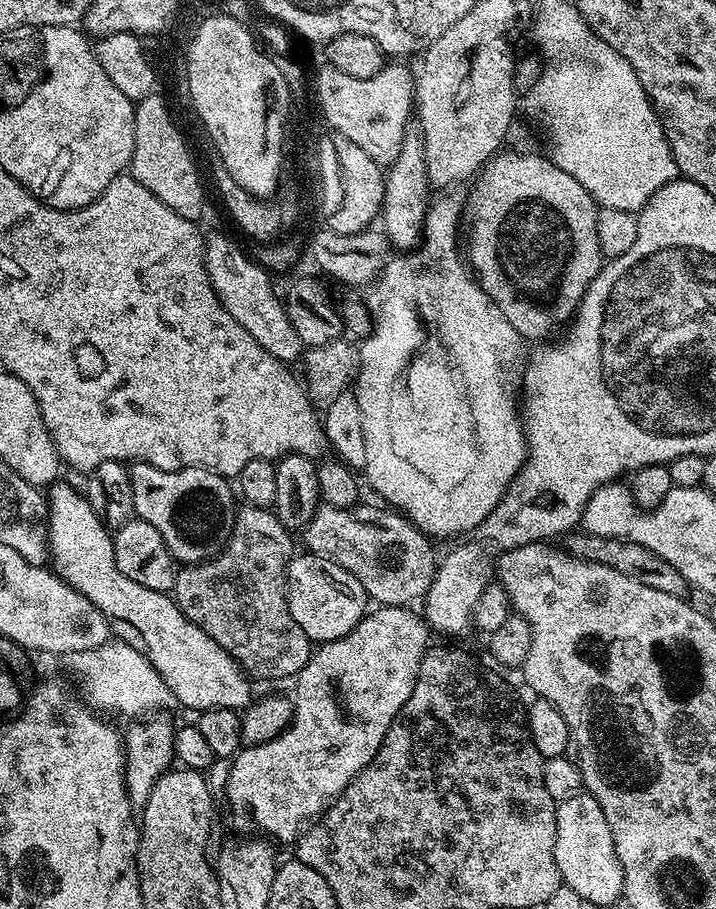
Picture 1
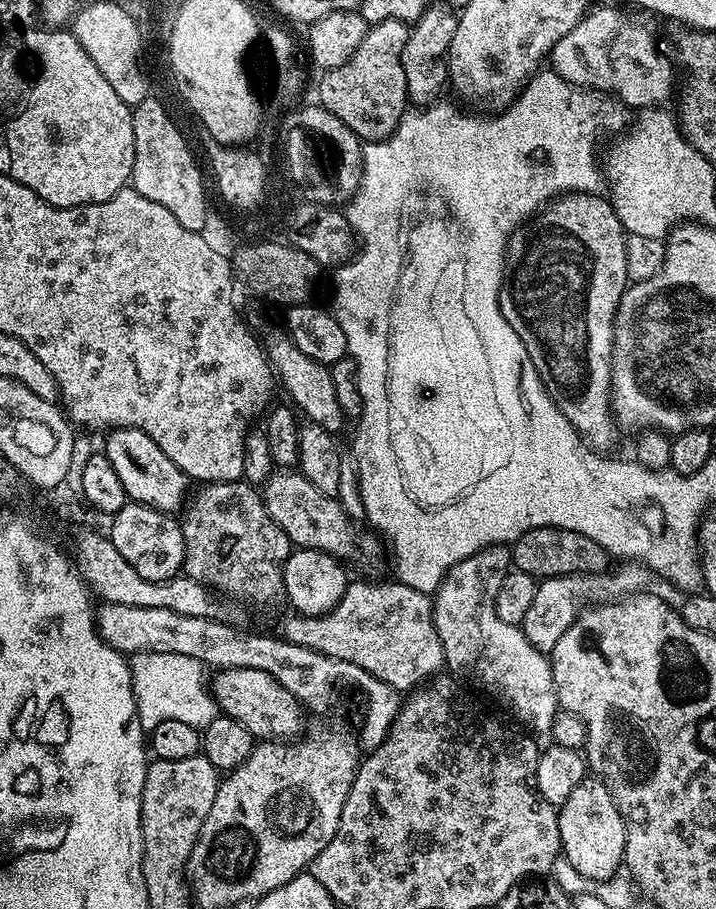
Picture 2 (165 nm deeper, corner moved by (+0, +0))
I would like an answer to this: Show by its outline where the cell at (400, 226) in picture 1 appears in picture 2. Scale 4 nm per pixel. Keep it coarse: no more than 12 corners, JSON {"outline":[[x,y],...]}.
{"outline":[[432,3],[402,50],[408,99],[441,99],[458,16]]}

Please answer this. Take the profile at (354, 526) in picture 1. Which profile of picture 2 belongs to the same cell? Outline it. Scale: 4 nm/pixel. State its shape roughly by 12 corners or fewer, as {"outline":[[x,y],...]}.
{"outline":[[294,470],[263,485],[292,544],[381,570],[383,541]]}

